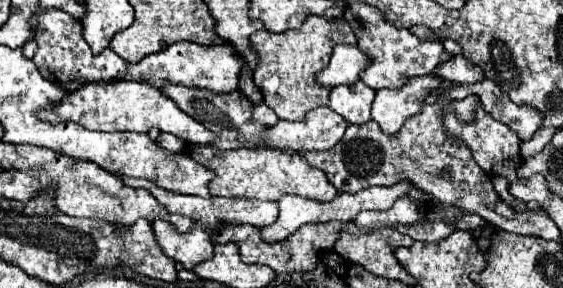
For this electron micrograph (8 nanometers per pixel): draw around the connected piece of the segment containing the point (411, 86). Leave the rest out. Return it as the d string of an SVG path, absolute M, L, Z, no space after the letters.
M420 76L412 78L404 88L378 90L372 104L372 120L378 122L384 132L396 136L408 118L420 114L426 96L440 86L438 78Z

